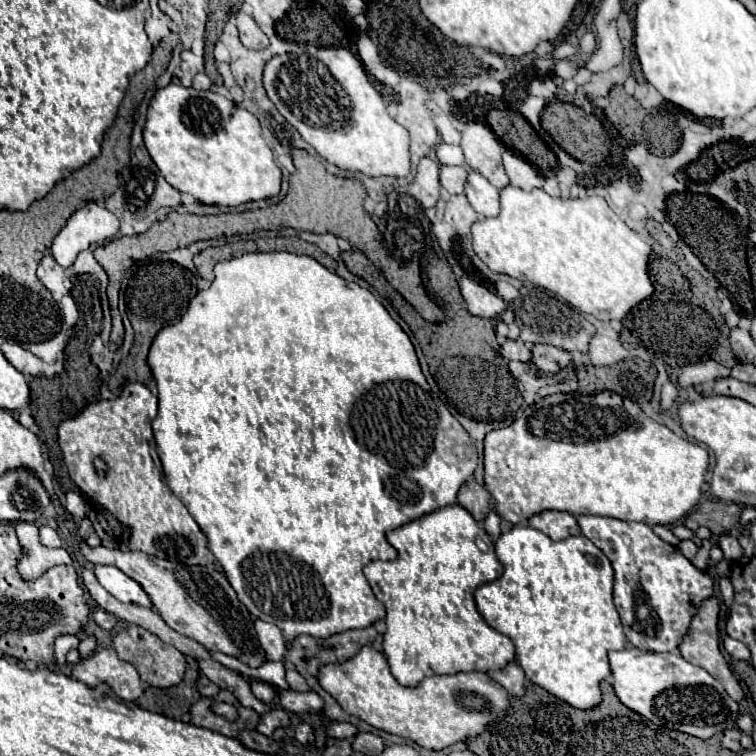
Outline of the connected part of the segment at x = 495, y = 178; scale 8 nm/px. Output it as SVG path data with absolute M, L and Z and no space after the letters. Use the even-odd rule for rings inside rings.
M469 124L469 128L463 132L461 148L465 154L465 164L481 172L497 190L509 184L501 162L501 142L489 126Z

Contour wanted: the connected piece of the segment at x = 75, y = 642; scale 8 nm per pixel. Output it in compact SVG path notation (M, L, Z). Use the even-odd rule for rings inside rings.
M65 634L55 640L55 662L57 666L65 664L65 656L69 650L79 646L80 639L76 635Z

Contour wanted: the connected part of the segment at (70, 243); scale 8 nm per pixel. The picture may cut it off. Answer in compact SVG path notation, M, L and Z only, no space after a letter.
M87 202L67 220L65 228L55 236L51 246L53 258L61 266L69 268L81 250L87 250L91 244L105 242L113 238L117 232L117 216L95 202Z

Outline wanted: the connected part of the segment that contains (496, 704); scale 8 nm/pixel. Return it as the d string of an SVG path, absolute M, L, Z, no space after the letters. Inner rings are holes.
M373 646L361 648L353 658L341 664L321 666L317 680L345 712L377 730L413 740L427 750L443 750L469 736L481 734L489 720L495 720L509 708L509 694L485 672L429 676L413 688L401 686L389 672L385 654Z

